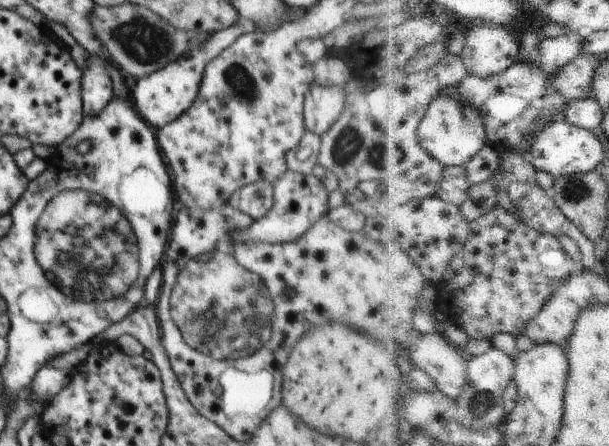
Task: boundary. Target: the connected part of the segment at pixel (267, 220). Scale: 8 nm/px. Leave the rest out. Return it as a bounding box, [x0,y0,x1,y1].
[231,170,329,243]

